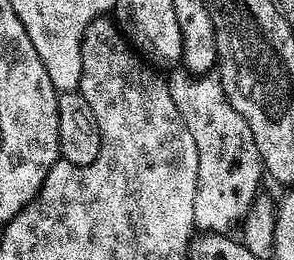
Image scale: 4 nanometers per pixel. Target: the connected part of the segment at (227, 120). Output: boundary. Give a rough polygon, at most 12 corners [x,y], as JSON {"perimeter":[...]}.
{"perimeter":[[216,77],[170,79],[198,145],[196,226],[243,224],[265,178]]}

